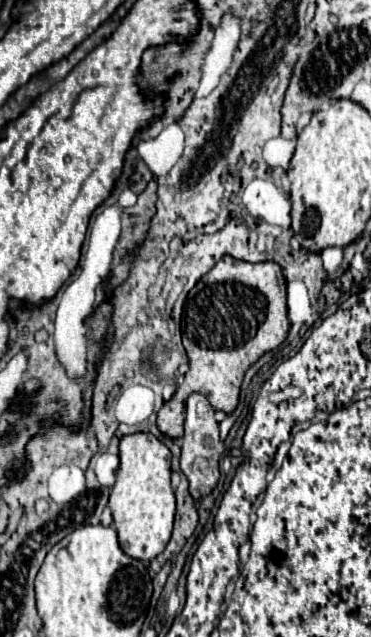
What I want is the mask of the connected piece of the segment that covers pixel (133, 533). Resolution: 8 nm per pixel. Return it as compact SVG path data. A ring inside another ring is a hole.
M152 433L126 435L120 441L120 469L116 483L110 491L110 509L114 517L114 529L118 531L120 547L126 555L142 561L152 561L160 555L170 541L174 525L174 489L170 483L170 449L158 441Z

